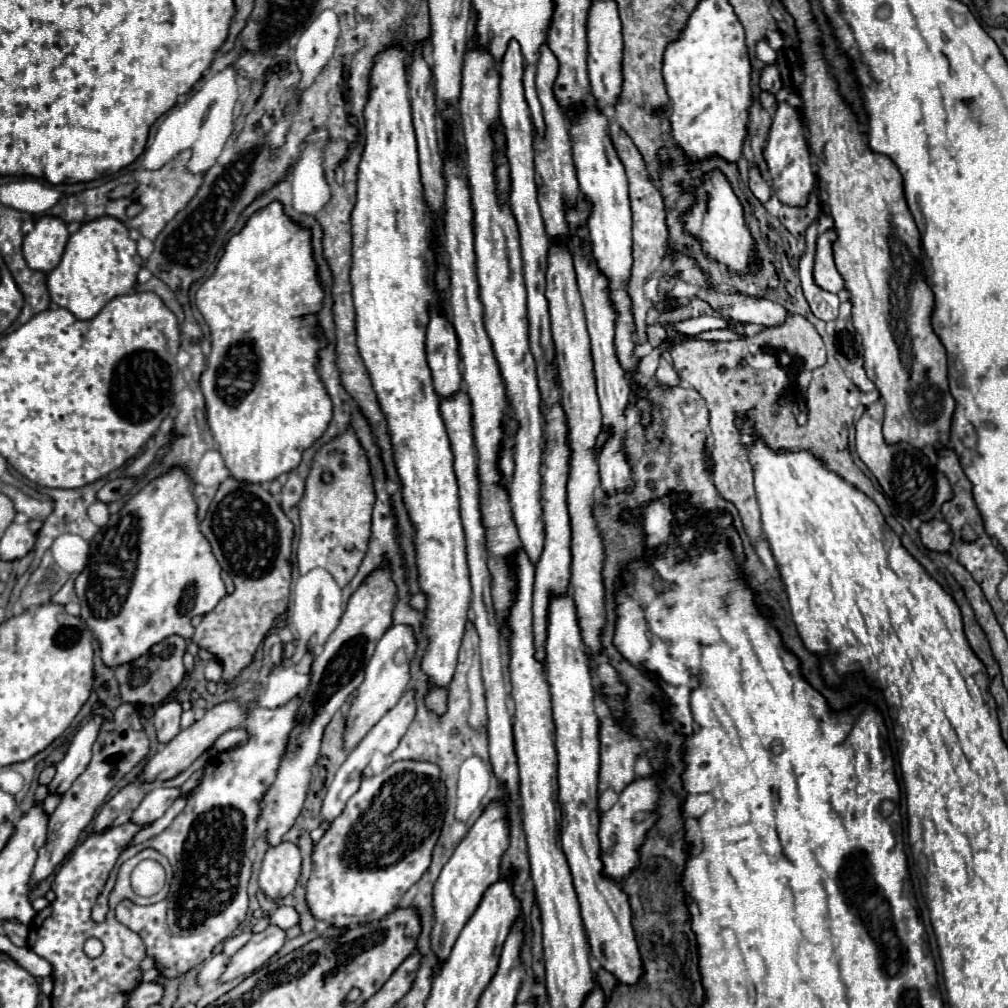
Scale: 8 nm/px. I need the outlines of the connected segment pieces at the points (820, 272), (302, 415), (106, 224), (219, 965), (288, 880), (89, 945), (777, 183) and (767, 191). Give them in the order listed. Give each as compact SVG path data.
M829 229L817 237L815 267L813 267L815 283L829 293L839 293L843 289L843 277L839 275L839 271L833 263L833 251L831 251L831 245L835 239L837 239L837 233L833 229Z
M271 201L267 207L255 211L247 219L243 229L229 239L229 243L225 245L225 253L217 263L215 273L199 287L199 291L195 295L197 309L201 311L205 323L211 329L211 353L207 357L207 369L201 373L201 389L203 389L203 395L207 401L207 421L209 421L209 427L211 427L213 437L217 441L219 453L225 459L227 469L231 471L233 477L241 477L241 481L269 483L269 481L277 479L281 473L289 473L291 469L295 469L301 463L303 451L309 449L325 433L325 429L331 423L333 403L331 403L331 397L329 397L321 377L317 375L319 351L327 347L327 339L325 339L323 329L319 325L319 311L323 307L323 299L325 299L325 291L323 291L323 285L319 283L317 263L313 259L311 231L307 227L299 225L297 221L289 219L287 213L283 211L283 203L279 203L279 201Z
M99 217L97 221L83 223L77 233L67 241L61 263L47 275L47 287L53 305L71 311L77 319L93 319L113 297L127 295L137 283L137 273L143 267L141 257L137 255L137 243L129 237L129 229L115 217Z
M217 953L213 955L211 959L207 959L207 963L203 965L199 977L197 977L197 983L199 985L209 985L209 983L215 983L221 979L221 975L225 973L227 969L227 963L229 963L229 957L225 953Z
M283 841L275 847L269 847L259 873L261 891L269 899L281 899L289 895L299 881L301 863L301 851L291 841Z
M89 938L84 944L84 953L89 958L96 958L103 952L103 944L97 938Z
M787 101L779 103L773 115L773 123L769 129L769 139L763 149L763 157L767 161L769 173L771 173L771 187L773 195L787 205L805 205L809 191L815 185L815 173L811 169L811 155L805 141L805 127L801 121L801 115L795 107L791 107Z
M755 167L749 171L749 189L753 191L753 195L755 195L761 203L767 203L769 197L771 197L771 187L769 187L769 183L761 177L759 169L755 169Z

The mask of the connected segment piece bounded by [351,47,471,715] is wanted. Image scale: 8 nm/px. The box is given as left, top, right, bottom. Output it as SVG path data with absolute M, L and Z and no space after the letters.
M399 47L379 53L371 71L371 97L365 105L365 151L357 173L357 203L351 223L351 283L357 313L357 347L389 421L395 463L403 481L403 501L417 529L419 585L429 597L425 633L431 643L423 659L423 671L431 677L433 689L425 697L425 703L441 715L445 711L445 687L453 677L465 631L471 583L465 533L459 517L453 453L425 353L425 329L429 325L435 289L429 285L433 273L429 219L419 179L405 51Z

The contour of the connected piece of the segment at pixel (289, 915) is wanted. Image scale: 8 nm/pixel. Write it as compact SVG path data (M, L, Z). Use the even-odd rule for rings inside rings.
M283 905L283 907L279 907L277 911L271 913L271 923L279 925L283 929L289 929L289 927L299 923L299 913L295 911L295 907L285 907Z

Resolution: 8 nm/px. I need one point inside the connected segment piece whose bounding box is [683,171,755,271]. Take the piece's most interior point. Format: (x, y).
(717, 219)

